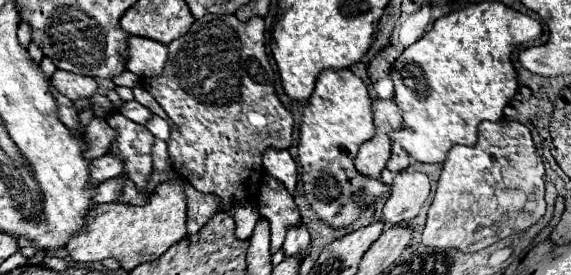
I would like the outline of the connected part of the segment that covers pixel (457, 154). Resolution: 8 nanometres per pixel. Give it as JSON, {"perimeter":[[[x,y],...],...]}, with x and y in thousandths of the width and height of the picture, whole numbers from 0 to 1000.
{"perimeter":[[[904,440],[841,447],[837,513],[830,535],[795,535],[778,585],[778,615],[767,658],[760,731],[750,760],[746,825],[739,847],[739,884],[767,905],[802,905],[809,920],[830,920],[886,869],[907,840],[925,833],[942,811],[956,767],[953,731],[953,593],[939,556],[932,484]]]}

